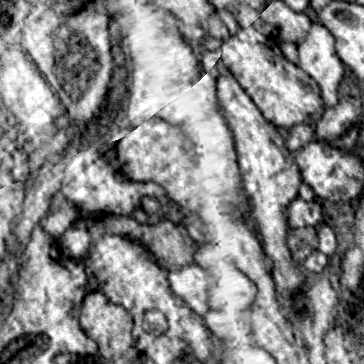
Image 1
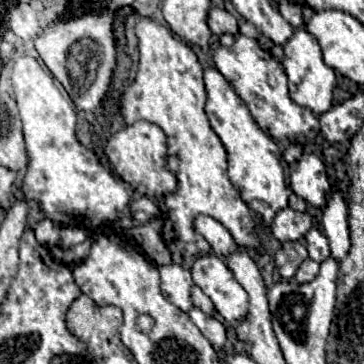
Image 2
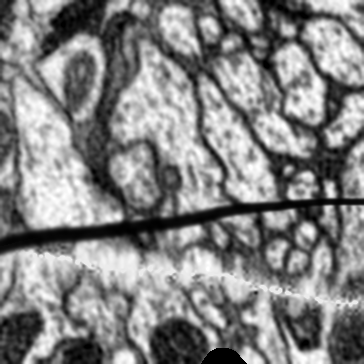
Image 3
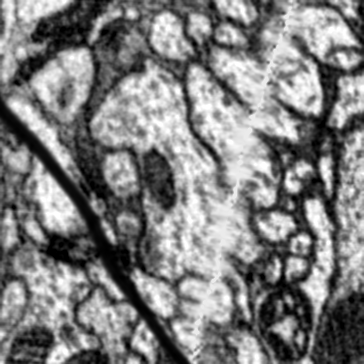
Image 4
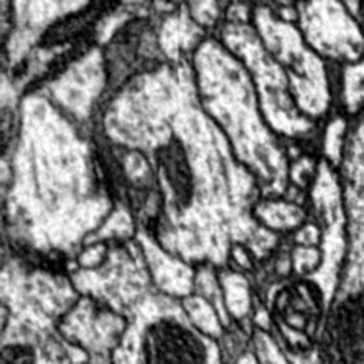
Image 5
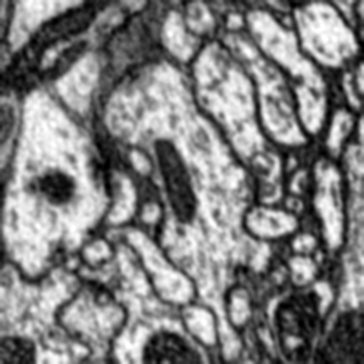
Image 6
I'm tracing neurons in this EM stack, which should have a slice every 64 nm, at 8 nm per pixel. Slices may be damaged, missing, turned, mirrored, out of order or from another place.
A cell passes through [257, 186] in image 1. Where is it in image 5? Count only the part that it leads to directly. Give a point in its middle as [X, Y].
[228, 92]

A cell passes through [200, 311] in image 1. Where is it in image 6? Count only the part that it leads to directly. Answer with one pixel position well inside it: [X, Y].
[171, 285]

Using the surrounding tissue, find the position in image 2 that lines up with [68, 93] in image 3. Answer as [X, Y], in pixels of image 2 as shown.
[72, 82]

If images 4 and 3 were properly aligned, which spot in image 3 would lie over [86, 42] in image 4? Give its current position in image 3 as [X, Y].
[94, 39]

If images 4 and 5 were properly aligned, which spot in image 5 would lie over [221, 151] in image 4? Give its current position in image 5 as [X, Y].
[231, 131]

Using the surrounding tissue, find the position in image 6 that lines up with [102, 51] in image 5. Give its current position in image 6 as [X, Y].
[103, 42]

